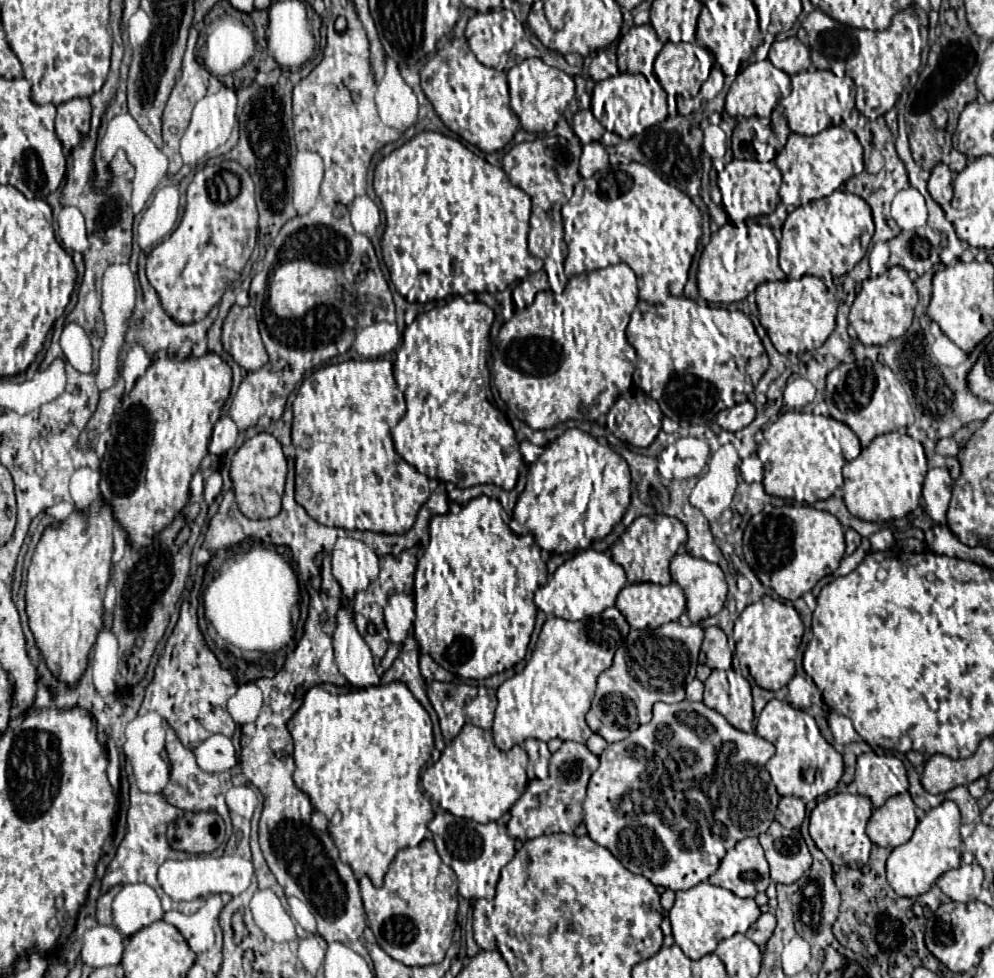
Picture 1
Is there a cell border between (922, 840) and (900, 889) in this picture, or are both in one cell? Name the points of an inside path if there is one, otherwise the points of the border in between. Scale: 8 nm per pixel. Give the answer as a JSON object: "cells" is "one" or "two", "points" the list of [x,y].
{"cells":"one","points":[[919,863]]}

